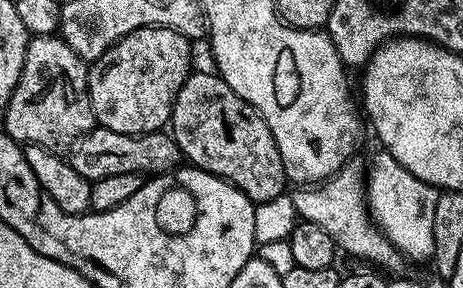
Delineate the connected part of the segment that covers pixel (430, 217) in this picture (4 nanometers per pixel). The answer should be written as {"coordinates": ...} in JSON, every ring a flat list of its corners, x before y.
{"coordinates":[[380,154,366,180,366,203,381,232,405,257,431,261,434,254,434,206,438,192,410,170]]}

